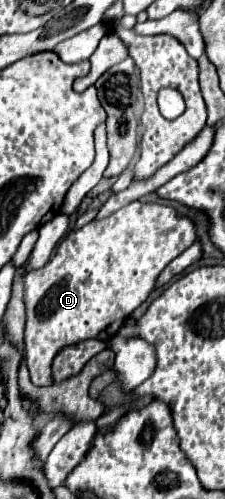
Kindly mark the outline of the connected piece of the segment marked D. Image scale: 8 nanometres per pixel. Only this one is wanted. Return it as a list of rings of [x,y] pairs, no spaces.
[[[130,202],[128,206],[116,210],[112,216],[90,222],[80,230],[70,232],[58,246],[56,254],[40,268],[24,276],[24,304],[26,304],[26,326],[24,326],[24,346],[26,362],[30,368],[30,380],[34,386],[50,386],[50,364],[56,352],[68,344],[76,344],[86,338],[110,340],[126,320],[126,316],[138,308],[152,288],[160,272],[182,254],[196,240],[196,222],[188,216],[180,216],[176,208],[164,204],[142,204]]]

